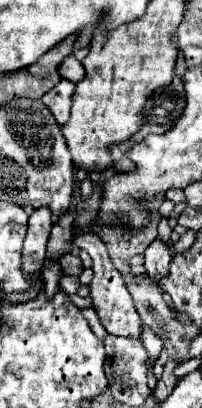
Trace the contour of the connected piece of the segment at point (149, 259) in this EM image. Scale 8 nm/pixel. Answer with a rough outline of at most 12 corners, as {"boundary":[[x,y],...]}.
{"boundary":[[157,238],[145,250],[145,270],[153,280],[169,272],[171,250]]}

